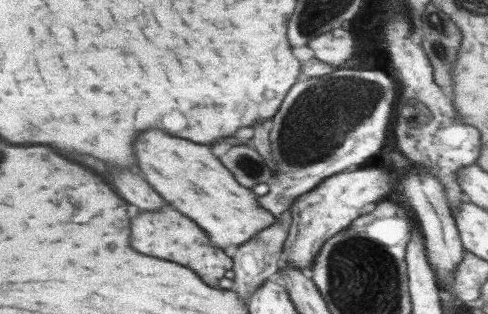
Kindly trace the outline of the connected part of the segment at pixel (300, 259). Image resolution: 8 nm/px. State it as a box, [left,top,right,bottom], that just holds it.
[282,165,397,272]

